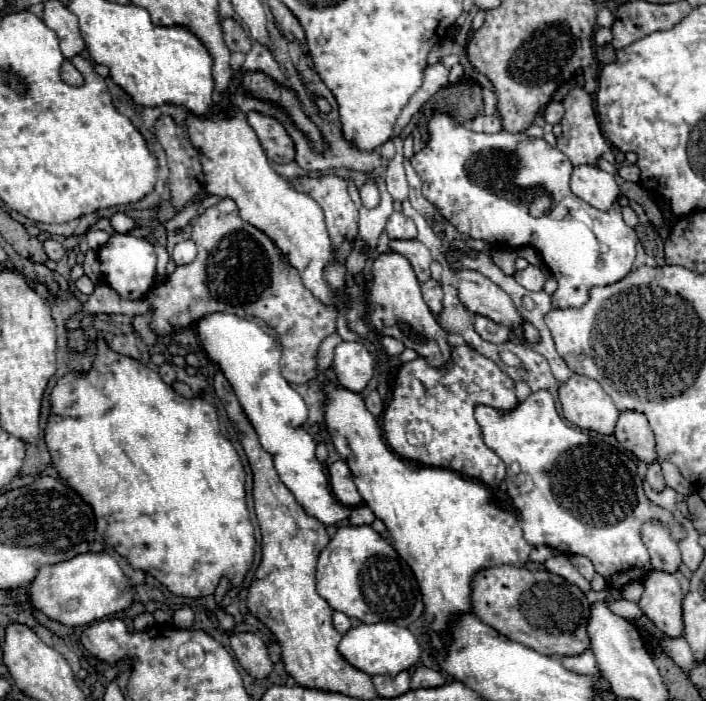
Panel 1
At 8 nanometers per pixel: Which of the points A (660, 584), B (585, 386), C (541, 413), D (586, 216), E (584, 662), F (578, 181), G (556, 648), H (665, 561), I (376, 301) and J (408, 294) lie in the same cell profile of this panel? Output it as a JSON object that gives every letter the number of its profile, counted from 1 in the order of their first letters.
{"A":1,"B":2,"C":3,"D":4,"E":5,"F":6,"G":7,"H":8,"I":9,"J":9}

